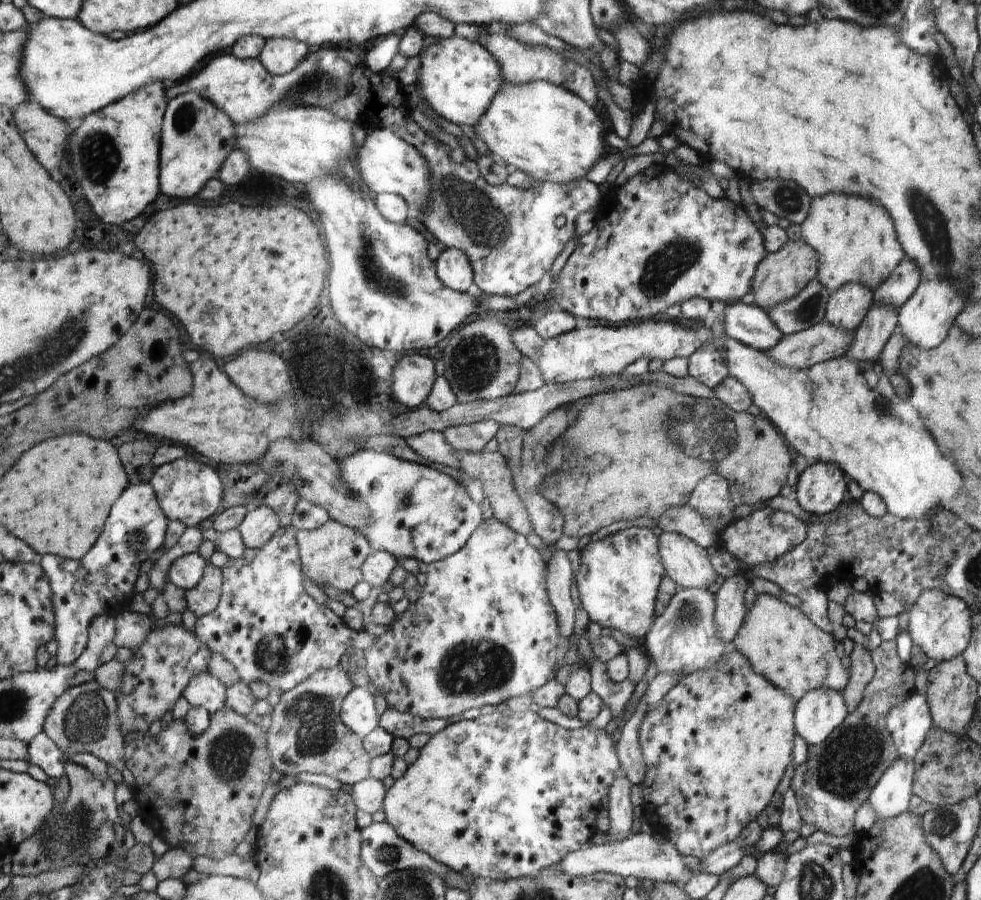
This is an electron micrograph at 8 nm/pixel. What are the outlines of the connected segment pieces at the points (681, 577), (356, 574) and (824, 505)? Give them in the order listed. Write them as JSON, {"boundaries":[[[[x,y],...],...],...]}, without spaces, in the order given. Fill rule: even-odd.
{"boundaries":[[[[662,532],[660,554],[667,575],[679,587],[706,588],[716,580],[716,570],[706,550],[686,535]]],[[[332,518],[314,530],[301,530],[296,534],[299,556],[301,559],[302,574],[306,575],[308,580],[314,582],[320,588],[323,586],[331,587],[333,590],[350,593],[356,588],[357,584],[363,580],[362,566],[374,551],[372,545],[365,536],[354,529],[334,521]]],[[[815,462],[800,473],[794,496],[802,510],[817,518],[836,512],[847,493],[844,473],[834,463]]]]}

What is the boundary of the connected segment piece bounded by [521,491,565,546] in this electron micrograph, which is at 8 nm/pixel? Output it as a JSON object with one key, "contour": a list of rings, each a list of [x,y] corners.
{"contour":[[[524,492],[521,497],[525,501],[525,509],[532,519],[534,532],[542,538],[543,544],[550,546],[563,535],[564,517],[559,508],[551,502],[540,499],[536,492]]]}

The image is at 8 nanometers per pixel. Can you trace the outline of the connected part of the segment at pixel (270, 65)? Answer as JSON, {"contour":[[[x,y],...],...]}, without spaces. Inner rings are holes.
{"contour":[[[272,37],[266,39],[258,58],[270,74],[285,75],[292,72],[308,56],[308,45],[296,39]]]}

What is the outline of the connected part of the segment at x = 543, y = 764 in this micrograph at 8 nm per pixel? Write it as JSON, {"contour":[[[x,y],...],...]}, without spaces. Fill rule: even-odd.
{"contour":[[[492,712],[491,714],[481,715],[480,719],[462,720],[453,724],[444,725],[436,729],[428,742],[419,750],[417,760],[407,766],[404,774],[394,781],[388,792],[385,794],[384,809],[386,821],[394,830],[413,843],[418,850],[429,854],[433,859],[450,867],[452,871],[459,872],[464,877],[471,880],[480,877],[488,881],[513,880],[521,877],[533,877],[540,873],[542,869],[562,862],[568,852],[580,850],[584,842],[588,842],[596,834],[596,816],[602,806],[602,798],[609,794],[612,782],[616,780],[618,773],[618,760],[616,760],[616,750],[604,731],[593,731],[586,727],[568,730],[552,722],[543,719],[535,712]]]}

